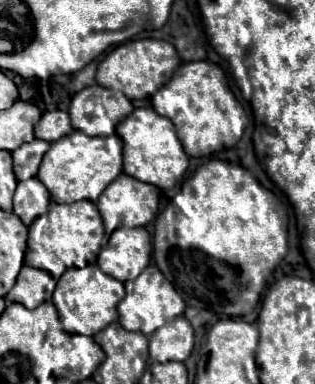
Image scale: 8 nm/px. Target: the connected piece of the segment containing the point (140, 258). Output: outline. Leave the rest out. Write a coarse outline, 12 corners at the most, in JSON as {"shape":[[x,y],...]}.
{"shape":[[118,227],[98,267],[136,279],[152,259],[144,227]]}

